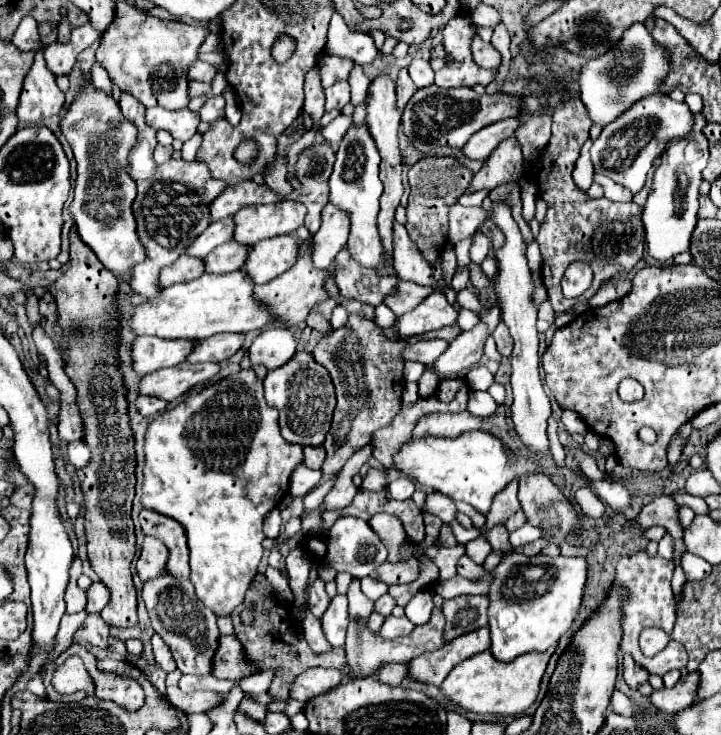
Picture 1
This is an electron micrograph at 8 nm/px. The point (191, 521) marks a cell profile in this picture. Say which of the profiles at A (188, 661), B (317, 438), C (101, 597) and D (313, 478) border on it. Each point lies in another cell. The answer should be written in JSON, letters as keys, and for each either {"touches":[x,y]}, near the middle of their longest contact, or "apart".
{"A":{"touches":[200,599]},"B":{"touches":[278,418]},"C":"apart","D":{"touches":[290,475]}}

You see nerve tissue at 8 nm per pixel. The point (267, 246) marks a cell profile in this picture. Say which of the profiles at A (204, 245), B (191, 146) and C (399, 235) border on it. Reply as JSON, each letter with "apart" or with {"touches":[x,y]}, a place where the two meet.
{"A":"apart","B":"apart","C":"apart"}

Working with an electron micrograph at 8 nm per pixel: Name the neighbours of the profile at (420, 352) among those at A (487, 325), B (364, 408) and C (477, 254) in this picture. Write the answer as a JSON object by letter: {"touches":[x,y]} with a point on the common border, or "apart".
{"A":{"touches":[439,356]},"B":{"touches":[401,353]},"C":"apart"}

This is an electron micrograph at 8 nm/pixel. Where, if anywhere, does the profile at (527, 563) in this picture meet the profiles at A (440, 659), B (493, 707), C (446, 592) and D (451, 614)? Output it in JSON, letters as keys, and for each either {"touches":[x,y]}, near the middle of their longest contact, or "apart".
{"A":{"touches":[490,637]},"B":{"touches":[519,656]},"C":{"touches":[490,582]},"D":{"touches":[487,610]}}

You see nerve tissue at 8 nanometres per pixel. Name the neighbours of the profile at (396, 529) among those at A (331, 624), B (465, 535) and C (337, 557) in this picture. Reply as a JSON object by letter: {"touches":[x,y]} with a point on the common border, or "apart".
{"A":"apart","B":"apart","C":{"touches":[377,534]}}

